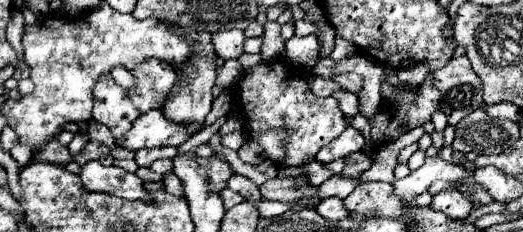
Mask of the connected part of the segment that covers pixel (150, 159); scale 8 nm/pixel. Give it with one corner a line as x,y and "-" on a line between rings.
153,148
153,150
137,150
135,162
137,166
151,166
159,158
173,158
177,154
177,148

